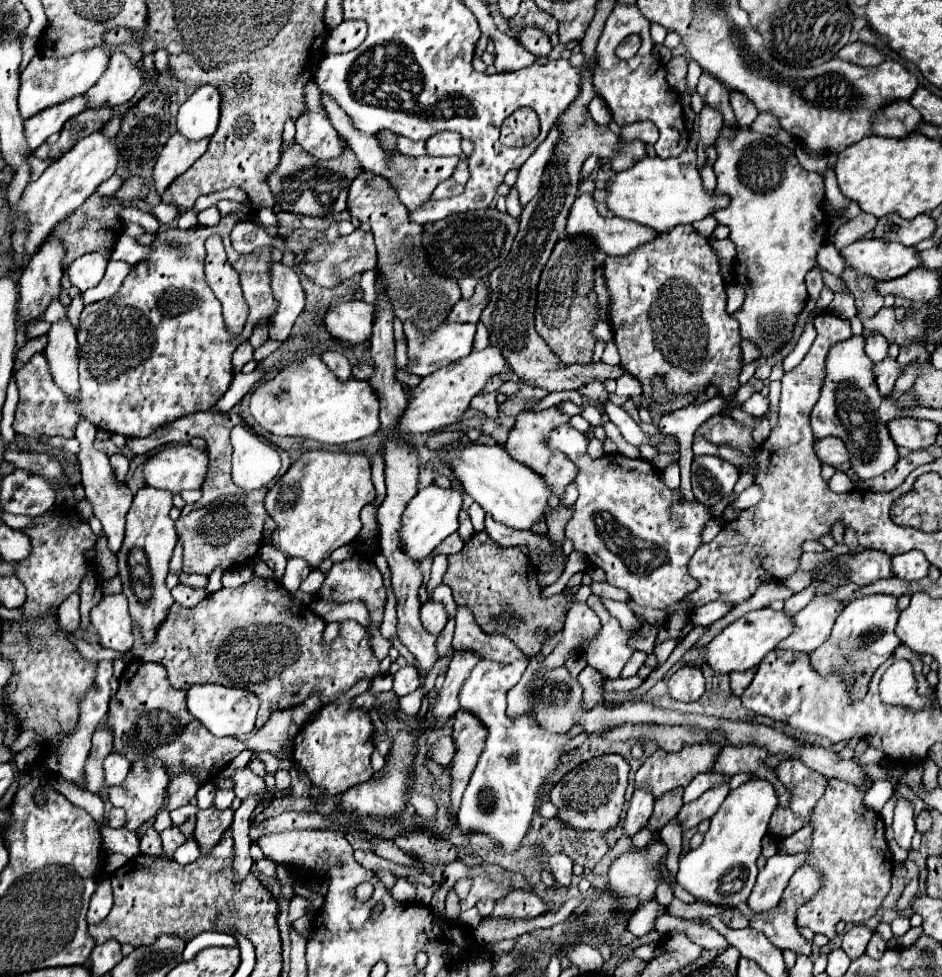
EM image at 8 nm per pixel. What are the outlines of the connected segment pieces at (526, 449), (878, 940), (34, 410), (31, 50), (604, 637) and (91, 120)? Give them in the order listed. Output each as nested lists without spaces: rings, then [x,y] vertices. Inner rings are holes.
[[[552,406],[548,410],[540,410],[538,414],[536,412],[522,412],[516,420],[516,426],[514,430],[510,432],[510,438],[506,442],[506,450],[510,452],[510,456],[520,462],[520,464],[526,464],[528,468],[532,468],[536,474],[540,474],[544,478],[544,482],[548,484],[548,488],[552,490],[552,494],[556,494],[558,498],[562,498],[564,494],[564,488],[576,478],[576,466],[562,454],[562,452],[552,452],[548,446],[546,446],[546,436],[550,434],[550,430],[554,430],[556,426],[560,424],[566,424],[570,420],[568,414],[562,414],[558,406]]]
[[[874,932],[872,940],[868,942],[866,954],[868,954],[868,956],[872,956],[872,958],[880,958],[884,952],[886,952],[886,940],[884,940],[878,932]]]
[[[250,198],[242,206],[240,212],[222,216],[220,224],[212,228],[160,230],[150,244],[150,254],[132,266],[116,296],[82,310],[78,328],[80,398],[68,400],[52,382],[44,354],[34,354],[28,364],[16,370],[14,380],[22,404],[16,408],[14,432],[32,438],[74,438],[78,420],[88,418],[100,430],[142,438],[180,416],[210,410],[232,382],[234,370],[230,362],[236,346],[248,342],[252,328],[264,318],[272,318],[278,308],[270,288],[270,248],[256,248],[250,256],[242,256],[230,244],[230,230],[238,222],[252,220],[256,212]],[[210,234],[220,234],[228,262],[240,274],[240,286],[250,306],[242,336],[232,336],[226,330],[220,302],[204,278],[204,242]],[[166,240],[176,240],[184,246],[168,248]]]
[[[24,36],[22,38],[22,52],[24,52],[24,58],[22,58],[22,70],[28,66],[28,62],[38,54],[38,48],[36,48],[36,40],[34,38],[28,38],[28,36]]]
[[[598,596],[588,598],[588,606],[600,616],[602,620],[602,632],[580,650],[580,654],[586,658],[586,662],[602,672],[610,680],[618,680],[624,664],[628,662],[628,656],[632,656],[632,648],[626,646],[628,632],[620,626],[616,618],[608,614],[604,604],[600,602]]]
[[[100,108],[100,110],[84,110],[78,116],[74,116],[72,120],[68,120],[68,124],[64,124],[62,132],[60,132],[60,140],[56,140],[54,144],[42,144],[36,150],[38,158],[60,158],[64,152],[68,152],[80,138],[90,136],[96,130],[102,130],[106,126],[106,122],[114,116],[112,110],[108,108]]]

